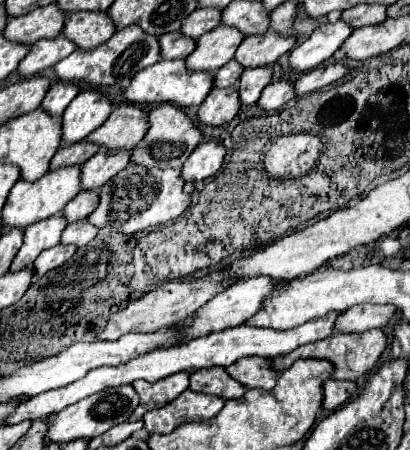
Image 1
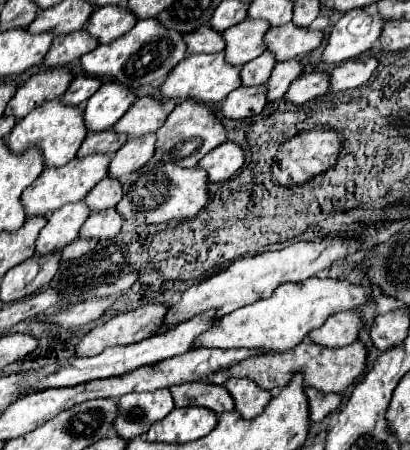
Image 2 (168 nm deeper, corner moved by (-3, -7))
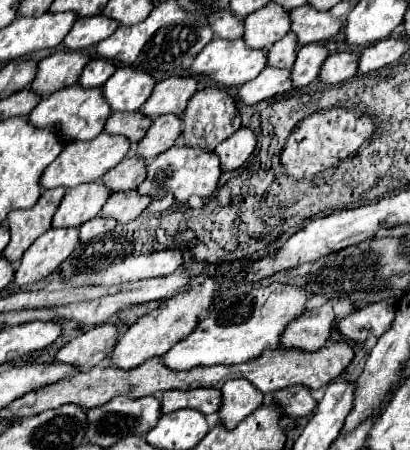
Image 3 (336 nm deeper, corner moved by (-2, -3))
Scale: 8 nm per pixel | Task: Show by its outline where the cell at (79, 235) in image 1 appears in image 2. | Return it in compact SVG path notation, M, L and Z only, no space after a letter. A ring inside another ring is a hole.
M103 209L95 211L83 225L81 237L97 237L97 239L109 239L115 237L123 227L123 217L117 213L117 209Z

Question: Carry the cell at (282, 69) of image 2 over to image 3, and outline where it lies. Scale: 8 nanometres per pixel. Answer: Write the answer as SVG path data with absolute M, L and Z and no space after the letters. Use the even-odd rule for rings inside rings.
M310 43L298 49L298 59L292 67L292 87L300 89L312 83L320 71L322 61L328 57L324 43Z

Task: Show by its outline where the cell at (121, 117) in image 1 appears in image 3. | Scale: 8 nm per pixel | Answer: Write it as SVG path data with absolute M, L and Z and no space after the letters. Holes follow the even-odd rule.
M168 77L156 83L150 101L146 101L140 109L142 115L150 115L156 119L160 115L180 115L188 103L188 99L196 91L196 79L192 77Z

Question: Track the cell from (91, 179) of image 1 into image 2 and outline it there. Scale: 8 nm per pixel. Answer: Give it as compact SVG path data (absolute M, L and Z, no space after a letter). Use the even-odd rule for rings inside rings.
M157 133L141 135L137 139L127 141L113 157L109 165L109 177L125 177L133 171L139 171L153 155L155 155Z

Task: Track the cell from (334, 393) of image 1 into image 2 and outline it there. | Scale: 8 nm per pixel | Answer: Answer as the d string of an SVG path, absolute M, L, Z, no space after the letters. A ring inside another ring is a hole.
M303 387L307 401L309 401L309 419L311 421L323 421L331 411L335 411L341 403L341 397L335 393L321 393L313 387Z

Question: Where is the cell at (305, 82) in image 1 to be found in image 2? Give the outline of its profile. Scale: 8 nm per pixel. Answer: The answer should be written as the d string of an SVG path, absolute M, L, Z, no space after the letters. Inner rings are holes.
M363 55L359 59L343 61L339 67L331 71L331 91L337 93L337 91L361 87L363 83L369 81L377 65L379 65L379 59L375 55Z

